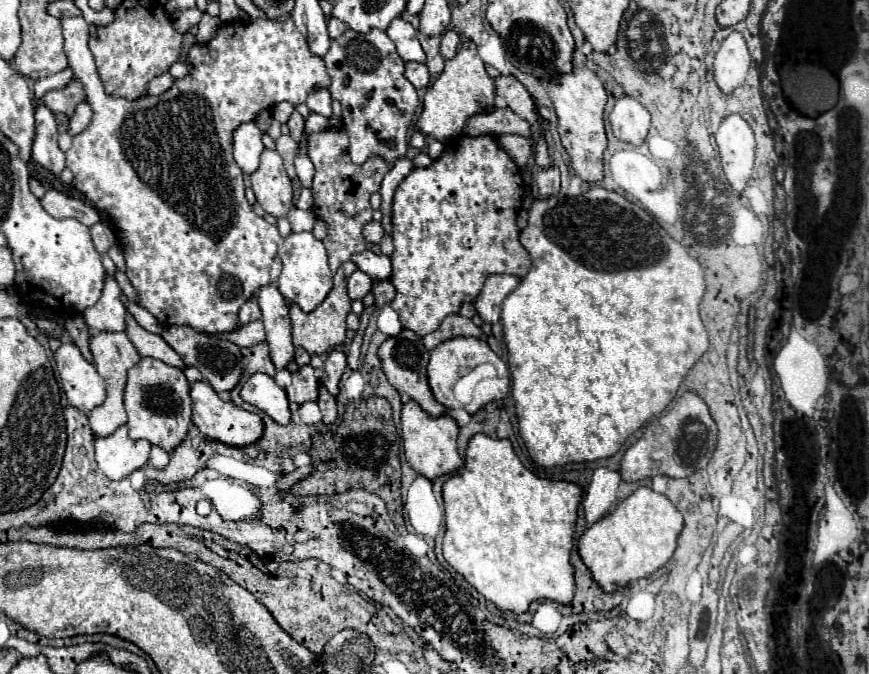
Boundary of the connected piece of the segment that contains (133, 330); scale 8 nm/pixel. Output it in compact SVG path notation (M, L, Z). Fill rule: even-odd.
M130 314L126 316L126 334L132 340L132 344L136 346L140 356L150 356L150 358L162 360L162 362L166 362L170 366L184 368L182 358L164 342L164 338L158 336L158 334L150 334L144 328L140 328Z

